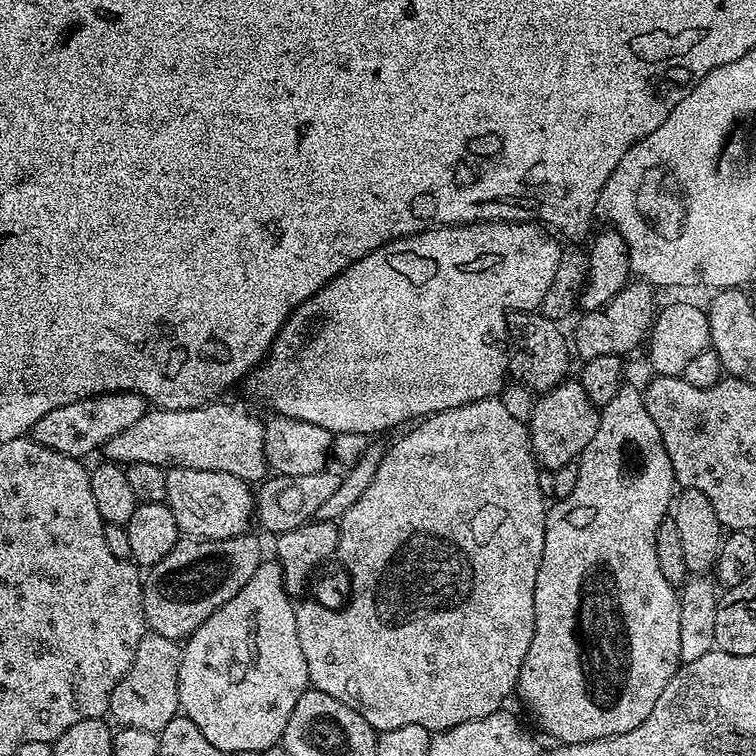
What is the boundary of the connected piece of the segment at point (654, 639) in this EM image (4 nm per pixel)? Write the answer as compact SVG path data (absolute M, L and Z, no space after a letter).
M625 386L618 390L618 394L614 394L614 398L610 398L608 404L603 405L599 409L600 421L598 422L598 430L594 430L594 438L590 438L590 442L586 446L586 450L580 456L578 461L580 469L578 470L578 486L574 486L571 494L566 494L566 498L556 500L555 503L547 509L544 518L544 545L542 546L542 562L538 566L538 578L534 582L534 638L530 638L530 650L526 650L526 658L522 662L522 670L520 677L516 683L516 692L518 696L528 703L530 711L536 715L536 724L548 736L553 736L553 741L562 744L573 744L574 742L594 742L598 738L610 738L614 734L626 734L626 730L634 730L634 726L639 726L646 718L646 714L650 714L650 710L654 710L654 702L658 702L658 694L662 694L662 690L666 690L666 682L670 682L670 678L674 678L676 671L680 669L680 655L678 654L680 640L680 622L678 615L678 606L680 605L680 597L677 589L670 582L666 582L666 578L662 575L662 569L658 566L658 554L654 551L654 542L658 534L658 526L662 526L664 517L669 515L670 509L674 503L674 493L677 491L676 475L670 466L670 458L666 454L666 446L662 442L662 434L658 430L658 426L654 426L654 418L650 418L650 414L644 405L644 393L638 387L631 388Z

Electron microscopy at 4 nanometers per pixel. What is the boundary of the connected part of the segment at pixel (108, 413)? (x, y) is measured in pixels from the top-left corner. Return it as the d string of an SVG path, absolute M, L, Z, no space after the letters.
M105 392L103 396L91 396L78 402L70 402L70 406L58 406L58 410L50 410L50 414L42 414L32 427L31 439L50 450L58 450L58 454L85 458L91 452L99 453L114 434L122 434L126 426L134 426L138 418L142 418L150 410L147 400L136 392Z

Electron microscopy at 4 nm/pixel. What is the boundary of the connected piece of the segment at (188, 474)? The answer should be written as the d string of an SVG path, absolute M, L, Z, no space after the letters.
M169 468L166 471L168 509L174 514L181 533L198 540L221 540L243 536L253 527L256 511L254 488L249 481L222 474L218 470Z

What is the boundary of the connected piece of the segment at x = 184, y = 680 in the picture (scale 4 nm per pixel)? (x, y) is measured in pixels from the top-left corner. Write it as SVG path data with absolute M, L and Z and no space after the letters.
M268 558L261 562L258 570L254 570L254 578L250 578L250 582L246 582L246 586L242 586L242 590L238 590L238 594L234 594L234 598L230 598L230 602L226 602L226 606L214 610L214 614L210 614L210 618L206 618L206 622L202 622L202 626L198 626L198 630L194 630L194 634L188 637L183 645L180 653L180 669L178 670L180 712L188 716L190 722L194 722L194 726L198 726L198 730L202 730L202 734L209 739L213 746L218 746L221 754L231 754L234 750L254 750L258 754L262 754L266 749L275 748L283 741L286 722L290 722L290 714L294 714L294 706L298 706L298 698L302 698L302 694L309 691L309 688L306 657L302 655L302 646L298 646L296 604L293 597L289 596L288 591L284 588L280 565L276 563L275 559Z

